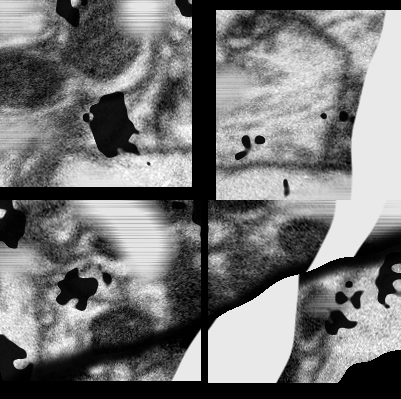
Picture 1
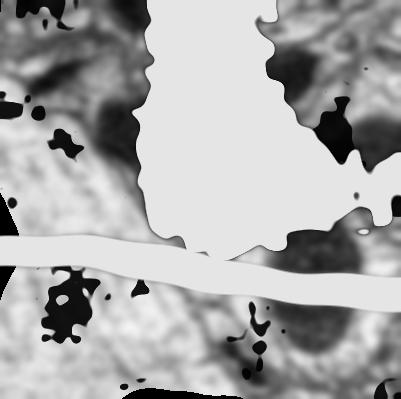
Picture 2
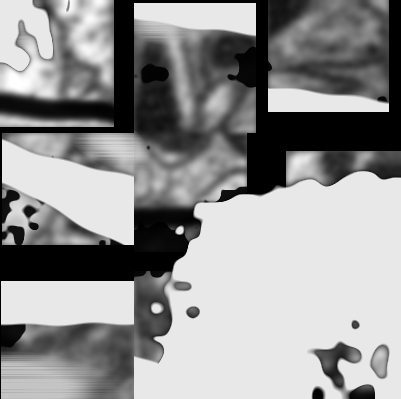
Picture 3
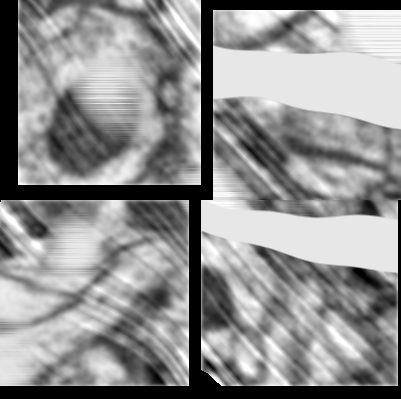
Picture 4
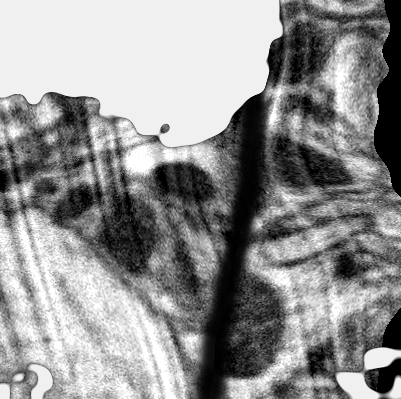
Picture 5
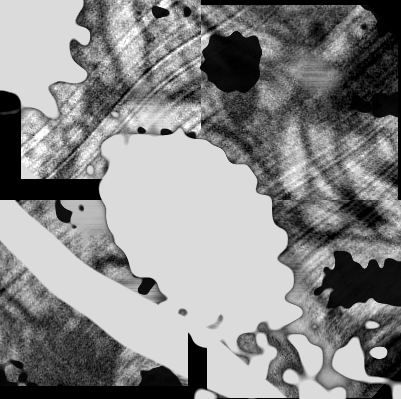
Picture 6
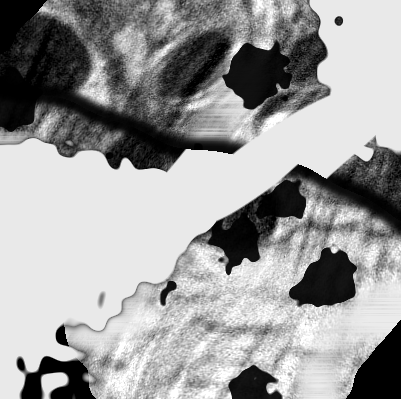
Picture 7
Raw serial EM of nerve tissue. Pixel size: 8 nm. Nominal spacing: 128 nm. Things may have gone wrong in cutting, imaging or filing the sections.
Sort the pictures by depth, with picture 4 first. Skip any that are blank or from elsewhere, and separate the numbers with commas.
4, 6, 3, 1, 5, 2, 7

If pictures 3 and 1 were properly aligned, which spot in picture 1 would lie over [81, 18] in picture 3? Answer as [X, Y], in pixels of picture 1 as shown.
[358, 44]

